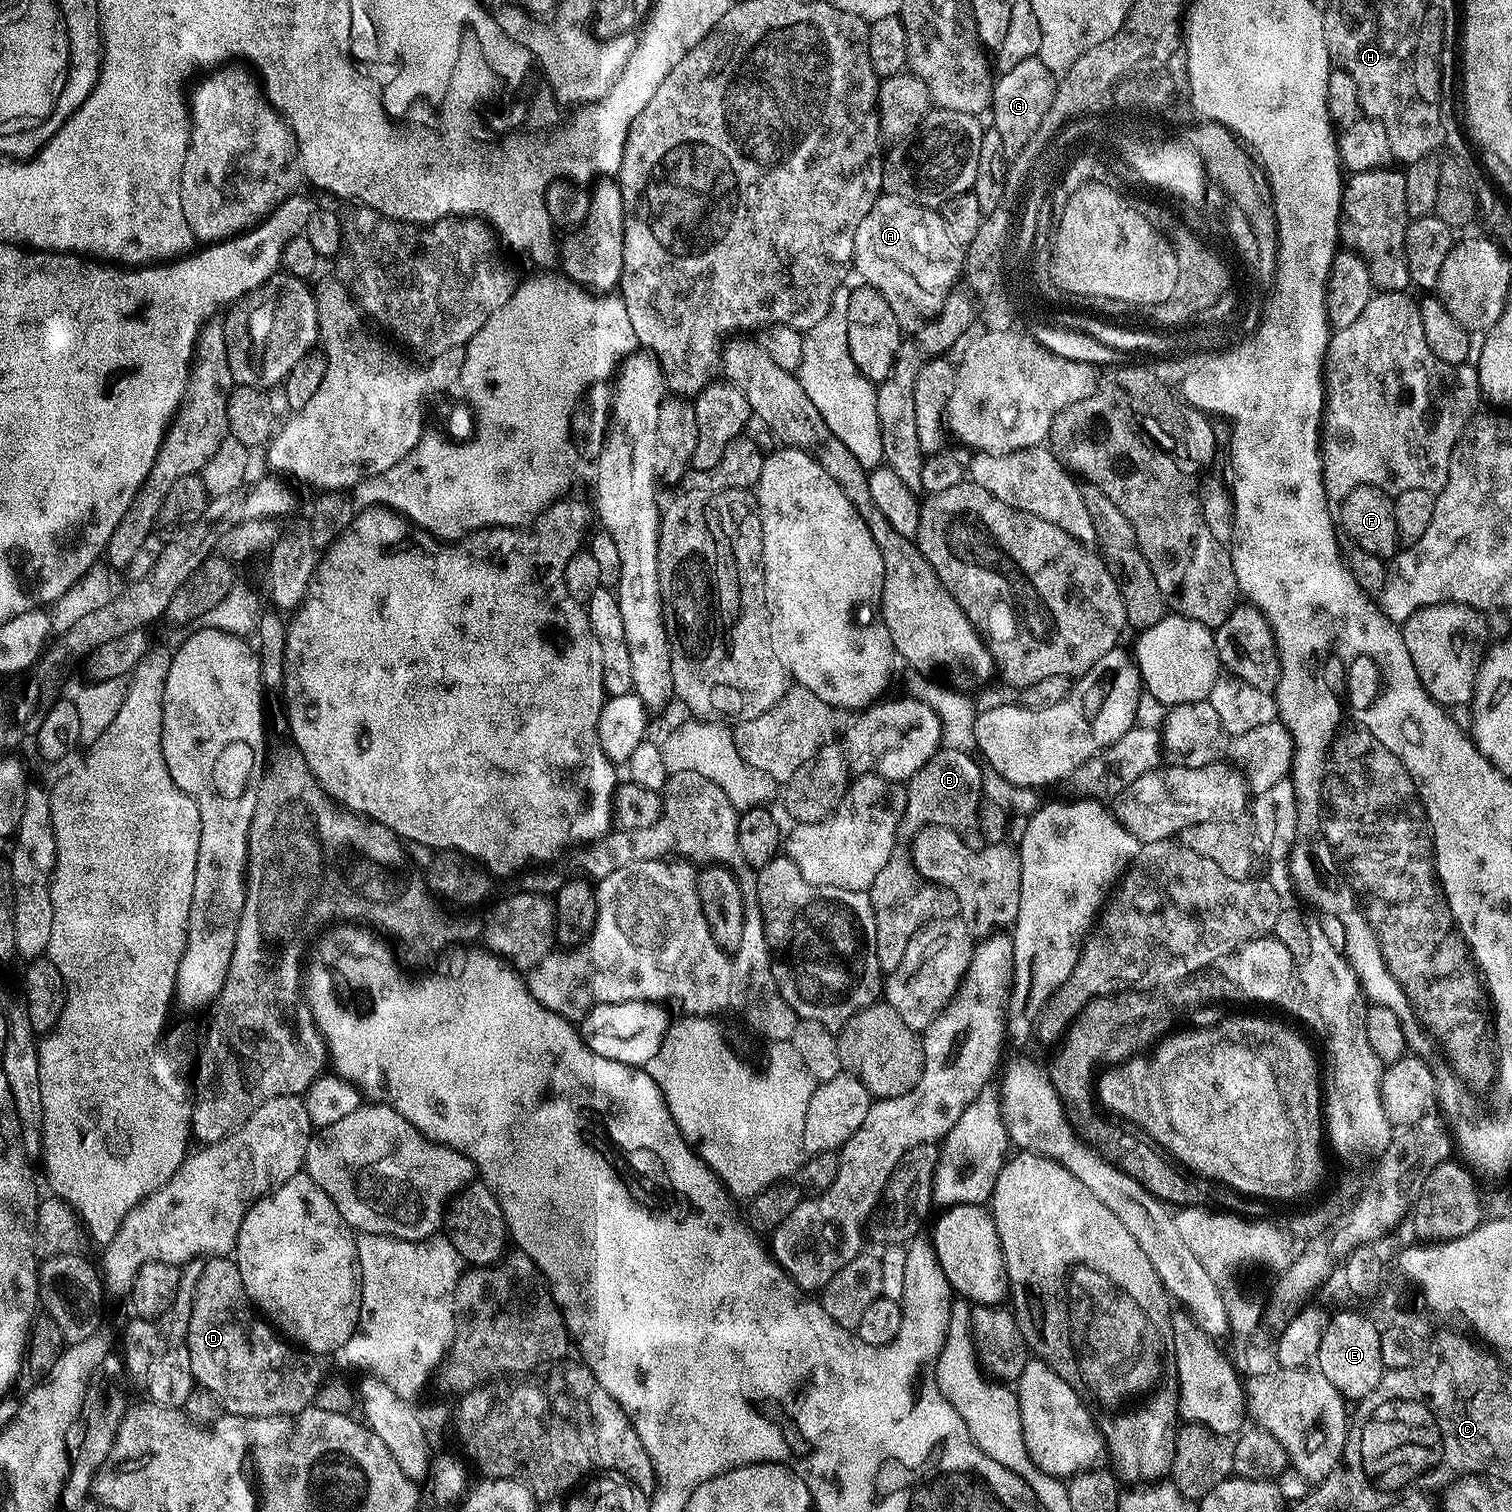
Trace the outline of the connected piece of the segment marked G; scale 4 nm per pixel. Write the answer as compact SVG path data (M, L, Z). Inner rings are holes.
M1040 59L1027 60L1026 62L1018 62L1018 66L1014 66L1014 70L1006 70L999 73L995 77L992 85L992 107L990 109L991 127L998 130L998 135L1002 137L1002 146L1004 147L1005 157L1010 158L1027 139L1028 132L1036 126L1036 121L1040 120L1041 112L1047 108L1048 97L1054 98L1056 88L1052 84L1053 75L1046 70L1046 66L1042 66Z

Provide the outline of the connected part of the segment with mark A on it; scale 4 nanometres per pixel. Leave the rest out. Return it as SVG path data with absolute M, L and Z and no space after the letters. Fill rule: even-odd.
M887 194L878 197L874 206L870 206L870 214L866 214L866 218L862 218L858 225L858 234L854 234L852 259L855 275L857 272L864 279L861 281L865 285L878 290L882 298L890 302L890 310L894 310L894 318L898 318L898 326L902 330L935 320L944 309L944 301L957 287L955 284L960 271L965 271L966 268L965 249L959 248L947 236L939 211L923 208L920 204L912 204L908 200Z

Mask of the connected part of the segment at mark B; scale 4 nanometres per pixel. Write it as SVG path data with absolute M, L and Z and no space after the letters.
M941 747L906 781L908 797L906 810L898 829L901 841L911 841L918 830L927 824L943 824L966 846L979 848L984 839L978 826L978 814L982 803L983 776L982 768L976 765L975 755L964 750Z

